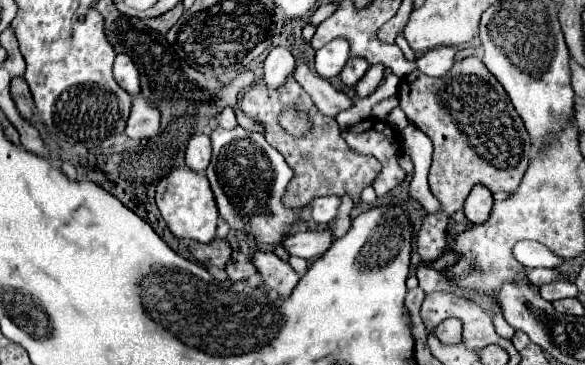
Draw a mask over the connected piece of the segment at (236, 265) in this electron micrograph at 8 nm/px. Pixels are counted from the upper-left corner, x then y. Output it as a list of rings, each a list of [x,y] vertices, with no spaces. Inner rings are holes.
[[[229,262],[227,264],[227,274],[229,274],[229,280],[237,282],[237,280],[247,280],[251,274],[257,272],[257,268],[253,266],[253,262]]]

